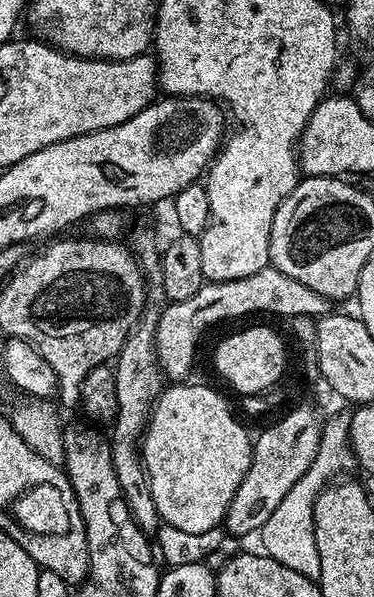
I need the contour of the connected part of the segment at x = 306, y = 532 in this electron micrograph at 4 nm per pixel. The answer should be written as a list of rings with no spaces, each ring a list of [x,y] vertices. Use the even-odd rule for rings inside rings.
[[[345,415],[334,416],[322,425],[322,441],[318,447],[316,458],[312,466],[284,494],[280,506],[272,510],[272,518],[264,522],[260,533],[262,539],[261,551],[271,556],[276,562],[288,566],[288,570],[296,570],[296,574],[304,574],[308,579],[317,581],[320,574],[320,554],[316,550],[316,534],[314,533],[314,507],[316,498],[326,485],[331,483],[345,468],[354,468],[356,464],[354,454],[350,450],[350,422]]]

